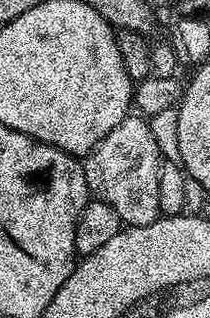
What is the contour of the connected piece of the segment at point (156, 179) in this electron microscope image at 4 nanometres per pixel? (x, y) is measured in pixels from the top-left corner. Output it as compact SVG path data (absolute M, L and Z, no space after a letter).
M127 116L84 158L91 195L107 202L126 226L147 226L160 216L160 168L164 155L158 151L158 138L149 124L145 117Z

